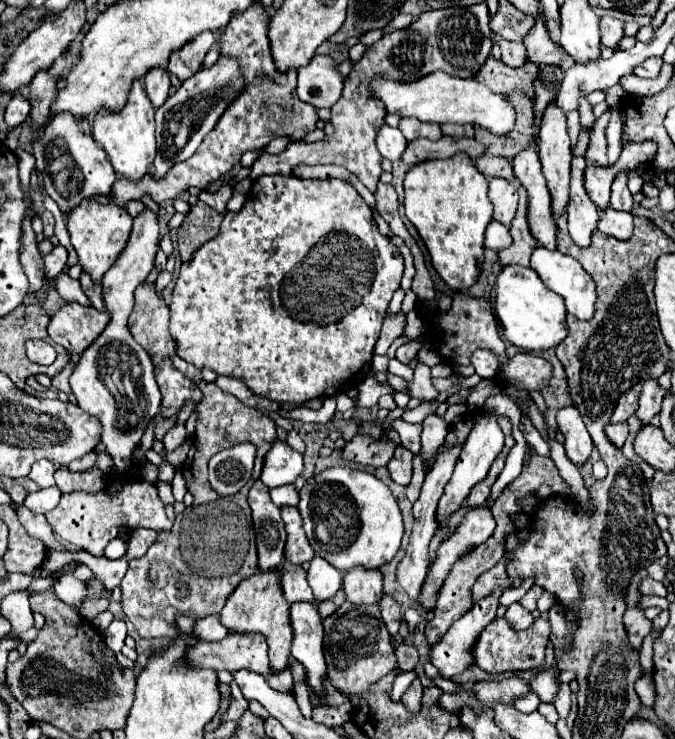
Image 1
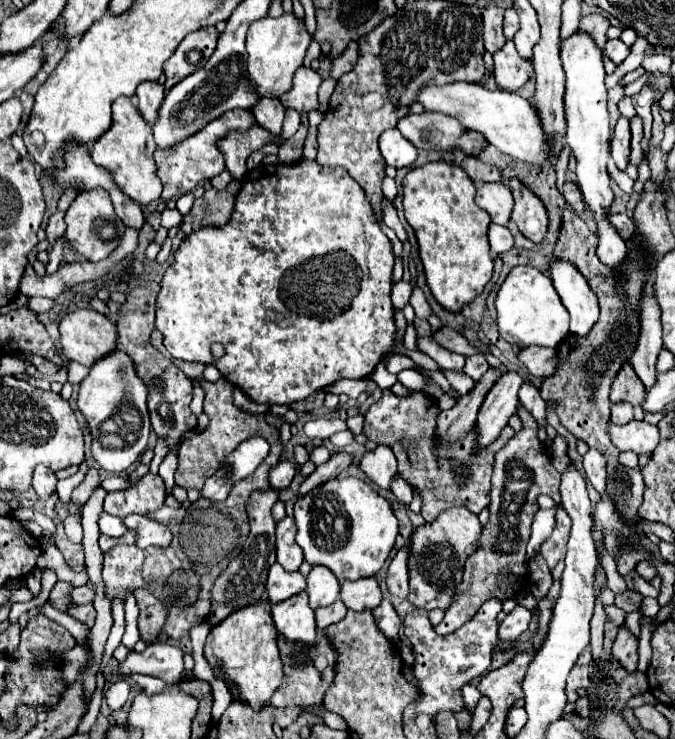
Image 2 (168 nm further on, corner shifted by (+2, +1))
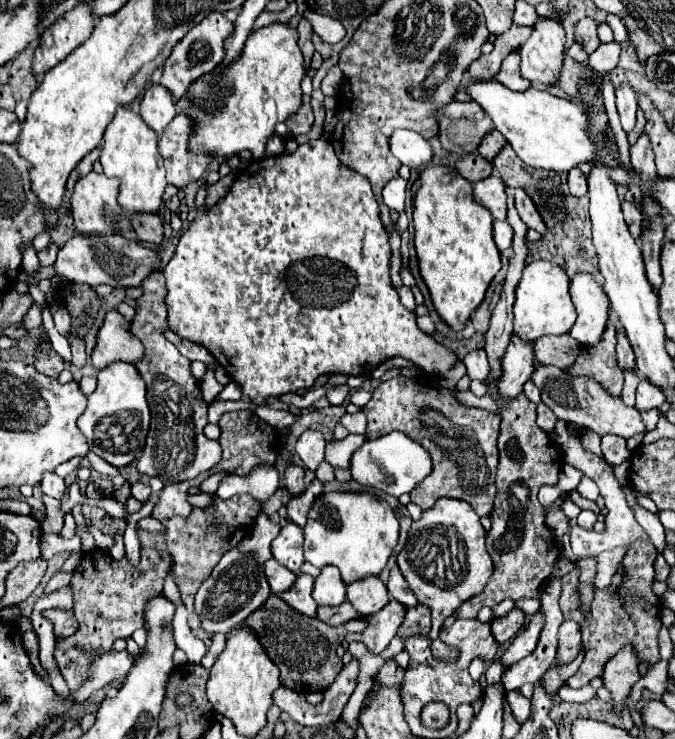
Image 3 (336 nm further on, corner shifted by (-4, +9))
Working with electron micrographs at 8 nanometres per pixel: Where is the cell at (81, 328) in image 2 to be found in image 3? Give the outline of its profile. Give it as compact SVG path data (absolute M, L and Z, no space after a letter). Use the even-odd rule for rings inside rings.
M111 310L105 314L97 332L97 346L91 354L95 368L105 368L111 362L137 362L143 356L143 344L129 332L129 322Z

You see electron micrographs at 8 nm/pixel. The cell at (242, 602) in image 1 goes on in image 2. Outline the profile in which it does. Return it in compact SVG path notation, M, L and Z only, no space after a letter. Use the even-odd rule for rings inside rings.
M267 600L241 608L221 624L213 626L205 642L205 658L209 660L215 678L223 680L227 676L235 686L235 690L231 692L233 702L239 700L251 704L253 710L263 710L283 680L283 664L275 640L277 630L267 608L271 608Z

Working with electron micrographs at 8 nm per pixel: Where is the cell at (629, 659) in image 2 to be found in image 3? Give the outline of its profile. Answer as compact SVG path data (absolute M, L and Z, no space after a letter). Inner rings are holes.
M627 644L607 662L607 668L603 672L605 688L613 694L613 704L617 706L617 712L625 704L625 698L627 698L631 686L639 678L641 678L639 654L631 644Z

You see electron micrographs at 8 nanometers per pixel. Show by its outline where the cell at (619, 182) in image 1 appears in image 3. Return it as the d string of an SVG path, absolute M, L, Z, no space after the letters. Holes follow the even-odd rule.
M623 84L615 90L617 96L617 112L621 118L621 126L625 130L625 134L633 132L635 128L635 112L637 112L637 96L633 94L629 84Z

